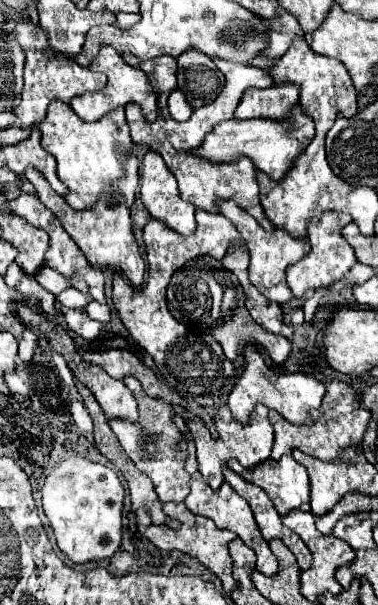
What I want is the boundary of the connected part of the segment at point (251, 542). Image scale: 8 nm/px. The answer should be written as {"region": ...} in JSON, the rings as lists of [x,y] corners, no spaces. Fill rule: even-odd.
{"region":[[[189,440],[189,458],[187,458],[187,472],[191,474],[191,492],[189,496],[185,498],[185,506],[193,512],[193,514],[199,514],[199,516],[205,516],[205,518],[211,518],[217,528],[227,528],[227,530],[233,530],[251,550],[255,550],[257,554],[257,570],[263,572],[265,576],[273,576],[277,572],[277,558],[273,556],[273,552],[269,550],[269,544],[263,540],[257,524],[255,524],[255,518],[253,518],[253,512],[249,508],[249,504],[239,496],[235,494],[235,490],[231,490],[231,486],[227,482],[223,482],[223,486],[219,490],[211,490],[207,486],[207,482],[203,482],[203,476],[199,474],[199,466],[197,466],[197,460],[195,460],[195,446],[193,446],[193,440]]]}

